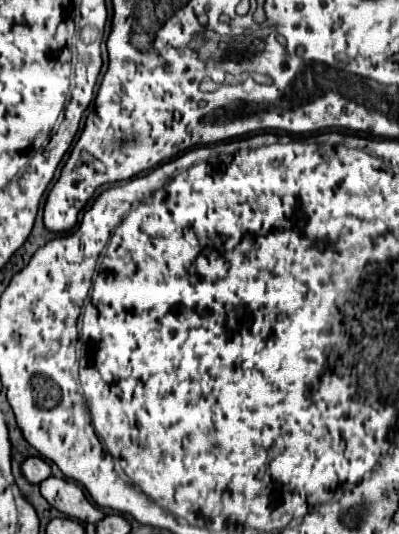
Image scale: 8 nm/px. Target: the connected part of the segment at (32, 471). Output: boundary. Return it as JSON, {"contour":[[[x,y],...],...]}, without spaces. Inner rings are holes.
{"contour":[[[28,457],[28,459],[24,459],[22,465],[20,465],[20,469],[22,469],[22,475],[30,483],[40,483],[46,477],[50,477],[50,465],[44,459],[40,459],[40,457]]]}

